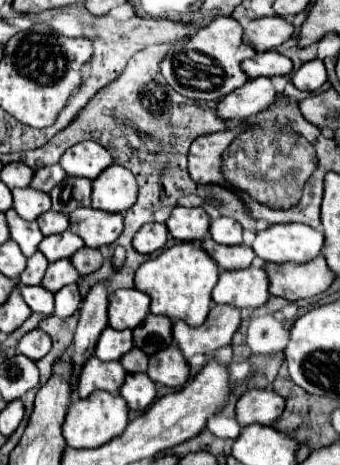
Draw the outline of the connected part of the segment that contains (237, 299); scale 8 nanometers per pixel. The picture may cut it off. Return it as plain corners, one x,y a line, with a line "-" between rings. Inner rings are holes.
262,268
246,270
224,270
220,272
218,284
212,290
216,304
230,304
234,308
260,308
268,300
268,276

